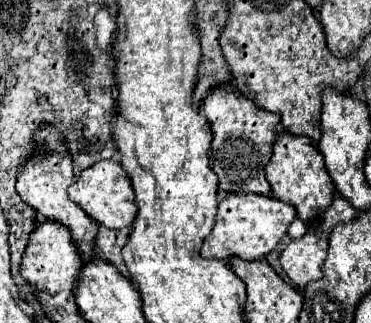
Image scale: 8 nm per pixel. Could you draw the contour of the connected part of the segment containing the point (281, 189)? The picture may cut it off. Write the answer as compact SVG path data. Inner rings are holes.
M280 132L274 144L272 158L266 166L266 178L272 186L272 196L296 208L302 222L314 222L334 200L334 184L326 172L322 154L304 136L292 136L290 132Z

